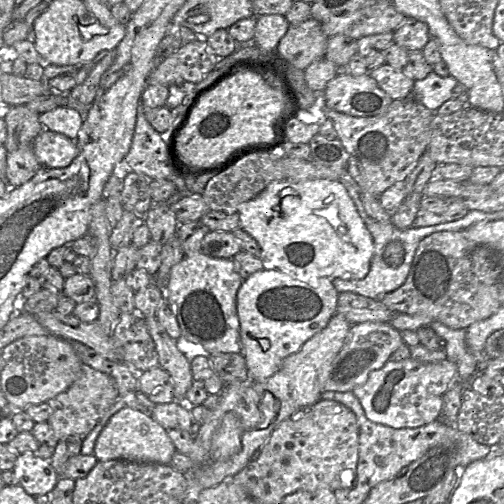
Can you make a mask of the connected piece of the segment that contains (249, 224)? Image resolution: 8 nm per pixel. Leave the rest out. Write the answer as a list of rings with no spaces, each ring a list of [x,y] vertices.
[[[313,179],[299,182],[275,180],[257,196],[239,205],[237,213],[239,215],[240,228],[253,237],[259,244],[261,248],[260,259],[264,264],[264,269],[255,272],[242,281],[236,295],[236,312],[239,321],[241,353],[245,358],[249,377],[254,381],[264,381],[281,368],[283,361],[287,357],[297,353],[308,339],[325,328],[332,316],[336,314],[339,292],[333,284],[333,279],[360,280],[368,274],[374,252],[374,240],[346,188],[339,181],[326,179]]]

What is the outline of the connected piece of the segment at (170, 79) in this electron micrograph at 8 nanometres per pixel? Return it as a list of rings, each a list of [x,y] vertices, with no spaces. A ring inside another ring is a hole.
[[[206,40],[184,42],[179,49],[153,68],[148,76],[148,84],[170,86],[182,85],[185,82],[198,83],[207,76],[217,62],[218,56]]]

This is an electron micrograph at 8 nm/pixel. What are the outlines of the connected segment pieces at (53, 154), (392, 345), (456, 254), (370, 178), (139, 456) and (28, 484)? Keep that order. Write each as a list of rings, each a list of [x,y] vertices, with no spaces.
[[[43,129],[33,140],[31,148],[45,168],[66,168],[78,155],[77,141],[63,134]]]
[[[363,322],[353,324],[343,348],[331,360],[325,391],[353,391],[364,384],[373,370],[382,368],[390,356],[404,344],[401,332],[389,322]]]
[[[441,231],[420,241],[406,281],[395,291],[374,300],[381,301],[394,312],[425,315],[448,327],[466,329],[474,322],[488,318],[501,307],[499,295],[502,284],[503,270],[495,251],[468,240],[463,231]]]
[[[412,97],[393,100],[379,115],[358,117],[326,107],[324,113],[331,120],[338,139],[348,153],[347,170],[361,192],[379,197],[399,181],[405,181],[426,151],[431,137],[433,113]]]
[[[123,408],[104,427],[95,444],[94,455],[99,462],[128,460],[140,463],[171,464],[176,448],[167,430],[151,415],[136,409]]]
[[[33,452],[20,453],[13,472],[18,485],[33,497],[50,494],[60,478],[50,460],[38,457]]]

